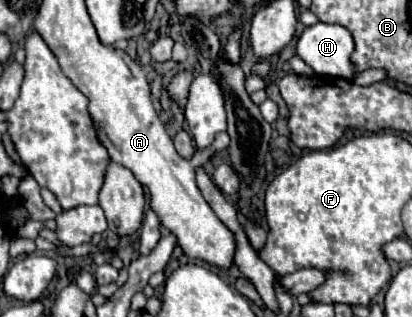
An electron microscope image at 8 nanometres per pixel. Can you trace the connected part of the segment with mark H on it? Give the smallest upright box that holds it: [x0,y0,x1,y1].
[297,23,359,79]

